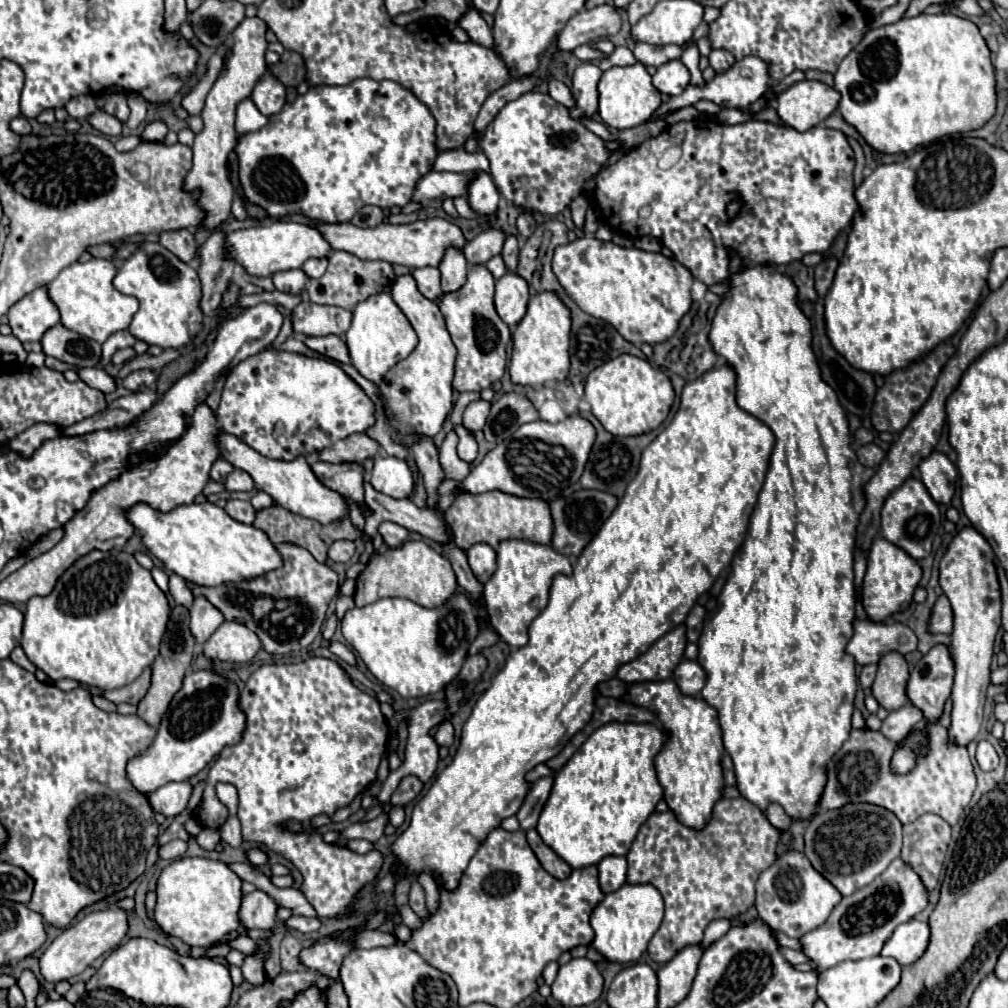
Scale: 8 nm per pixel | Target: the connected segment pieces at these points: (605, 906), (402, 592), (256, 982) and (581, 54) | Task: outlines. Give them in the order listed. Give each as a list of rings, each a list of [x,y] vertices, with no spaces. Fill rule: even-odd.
[[[625,884],[619,890],[605,894],[605,898],[591,912],[591,928],[595,930],[591,948],[595,948],[609,962],[637,962],[647,950],[647,944],[657,932],[661,920],[663,900],[657,888],[653,888],[651,884]]]
[[[423,540],[405,542],[399,548],[389,548],[385,554],[375,554],[367,568],[357,578],[355,606],[367,606],[385,596],[413,600],[425,608],[441,608],[455,592],[457,580],[451,562]]]
[[[259,946],[257,952],[253,956],[247,956],[245,958],[245,964],[243,964],[243,976],[249,984],[253,986],[261,986],[265,982],[265,972],[263,972],[263,956],[269,952],[269,946]]]
[[[589,44],[577,47],[572,53],[583,61],[593,61],[595,59],[601,59],[604,56],[602,52],[592,49]]]

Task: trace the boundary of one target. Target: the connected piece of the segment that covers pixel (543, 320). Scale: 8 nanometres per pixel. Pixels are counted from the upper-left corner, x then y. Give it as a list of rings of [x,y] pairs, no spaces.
[[[541,292],[529,300],[527,314],[513,332],[513,352],[509,362],[511,382],[519,386],[541,386],[549,380],[565,380],[569,372],[569,332],[571,316],[553,292]]]

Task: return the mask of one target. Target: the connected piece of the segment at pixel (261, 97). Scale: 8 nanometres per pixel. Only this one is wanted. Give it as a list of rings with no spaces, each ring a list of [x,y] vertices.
[[[267,72],[255,84],[251,100],[255,102],[255,106],[259,108],[261,114],[265,114],[265,116],[277,114],[285,104],[285,86],[273,74]]]

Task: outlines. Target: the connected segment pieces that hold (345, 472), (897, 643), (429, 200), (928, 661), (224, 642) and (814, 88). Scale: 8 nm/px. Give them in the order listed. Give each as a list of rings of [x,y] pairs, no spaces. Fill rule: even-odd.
[[[317,460],[313,466],[315,476],[331,490],[341,492],[347,502],[355,508],[355,504],[363,502],[363,468],[361,464],[329,464]]]
[[[863,618],[853,620],[853,638],[847,644],[847,652],[857,664],[879,662],[889,652],[907,654],[917,648],[915,632],[901,622],[869,622]]]
[[[429,172],[425,178],[419,180],[413,200],[421,202],[423,206],[441,206],[441,200],[445,196],[455,198],[455,196],[467,196],[467,184],[471,176],[461,172]]]
[[[935,644],[915,664],[907,684],[907,696],[911,704],[917,704],[925,712],[927,720],[937,722],[943,706],[953,688],[955,662],[947,644]]]
[[[223,622],[203,644],[203,654],[211,660],[241,664],[251,660],[259,648],[261,640],[247,626],[239,622]]]
[[[803,80],[779,94],[777,114],[783,124],[805,132],[819,126],[837,108],[839,98],[839,92],[827,84]]]

